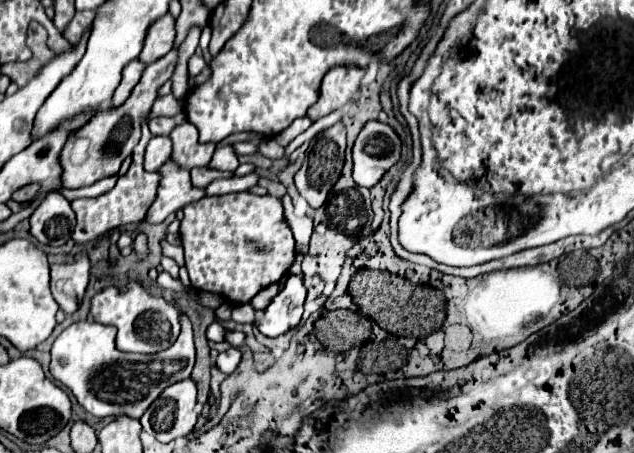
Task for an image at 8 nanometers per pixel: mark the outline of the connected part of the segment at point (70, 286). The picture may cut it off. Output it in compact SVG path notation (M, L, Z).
M79 252L71 262L65 264L51 264L51 292L65 314L73 314L79 308L77 296L85 294L89 266L87 252Z

